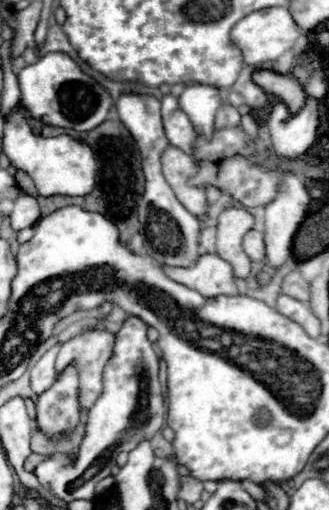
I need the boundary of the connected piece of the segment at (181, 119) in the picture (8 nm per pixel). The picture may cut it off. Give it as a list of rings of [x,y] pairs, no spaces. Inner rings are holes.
[[[164,96],[162,98],[162,120],[164,120],[164,130],[172,146],[180,146],[186,154],[192,154],[192,142],[196,138],[196,130],[188,116],[180,110],[178,98],[174,96]]]

